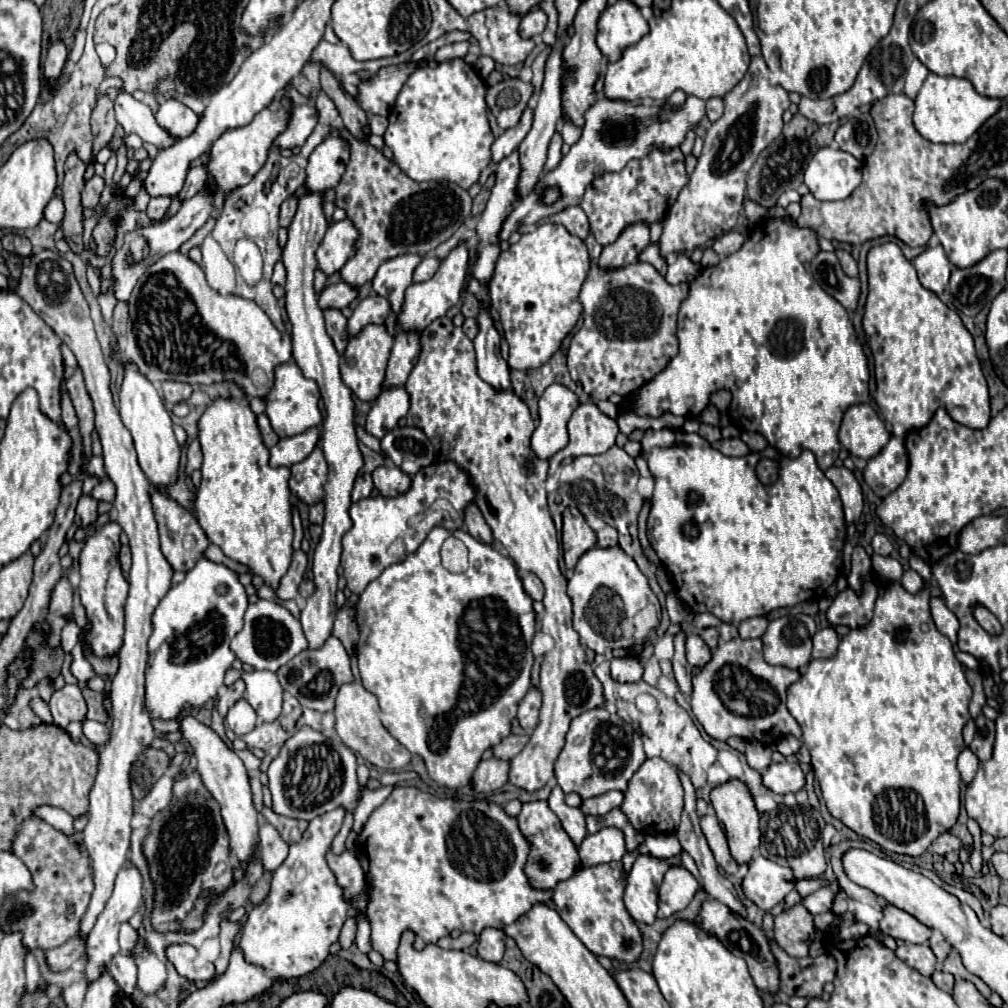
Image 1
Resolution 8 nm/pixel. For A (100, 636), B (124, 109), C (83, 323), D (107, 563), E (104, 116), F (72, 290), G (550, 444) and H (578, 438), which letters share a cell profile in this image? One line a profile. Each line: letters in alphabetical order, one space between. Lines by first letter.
A D
B
C F
E
G
H

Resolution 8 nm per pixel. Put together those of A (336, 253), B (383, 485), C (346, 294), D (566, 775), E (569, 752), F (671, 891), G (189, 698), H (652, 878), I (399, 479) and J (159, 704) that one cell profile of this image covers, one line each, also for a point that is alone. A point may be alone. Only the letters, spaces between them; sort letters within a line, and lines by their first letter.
A
B I
C
D E
F
G J
H

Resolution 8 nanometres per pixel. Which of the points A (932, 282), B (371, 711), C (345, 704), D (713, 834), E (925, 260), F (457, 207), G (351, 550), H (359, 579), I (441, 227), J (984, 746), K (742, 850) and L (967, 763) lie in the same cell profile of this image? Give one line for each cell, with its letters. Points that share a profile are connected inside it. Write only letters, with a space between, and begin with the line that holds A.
A E
B C
D
F I
G H
J
K
L

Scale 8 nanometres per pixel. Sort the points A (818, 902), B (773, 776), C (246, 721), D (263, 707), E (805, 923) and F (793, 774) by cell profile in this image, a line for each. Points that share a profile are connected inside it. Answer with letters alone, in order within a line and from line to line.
A
B F
C
D
E

